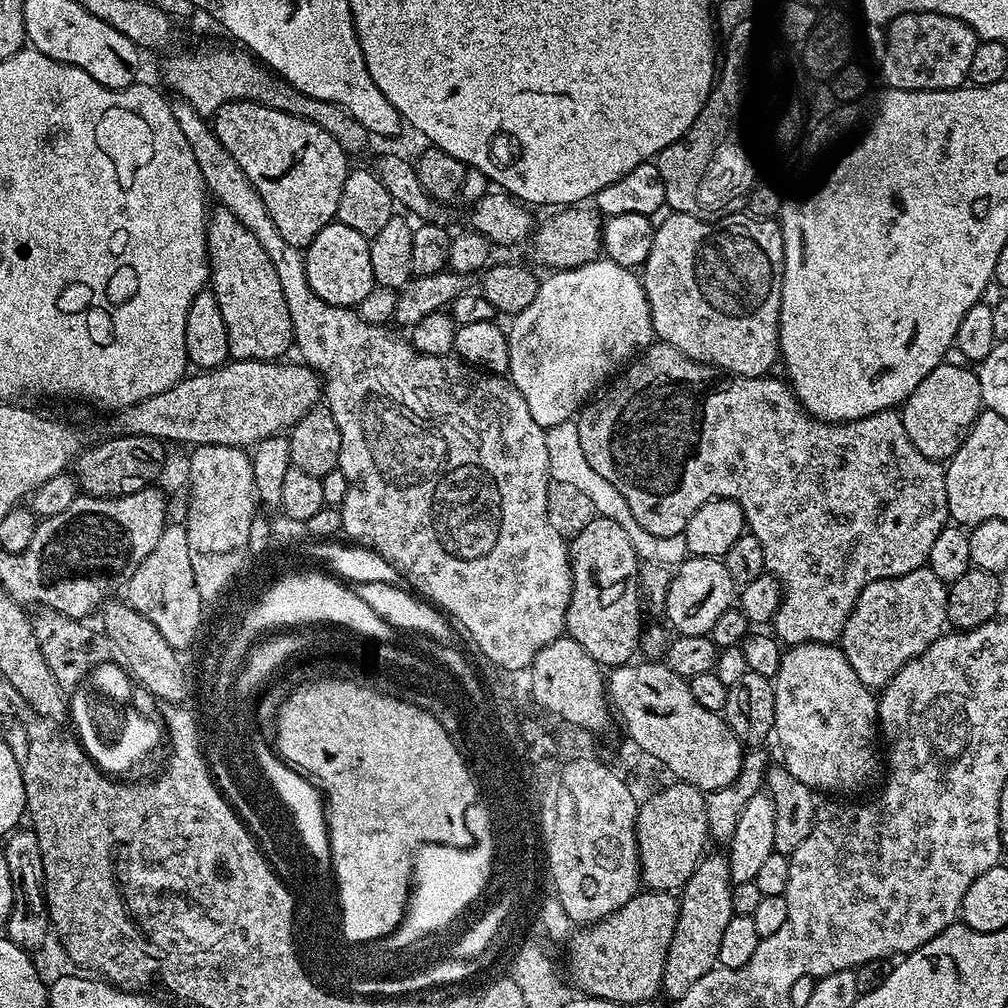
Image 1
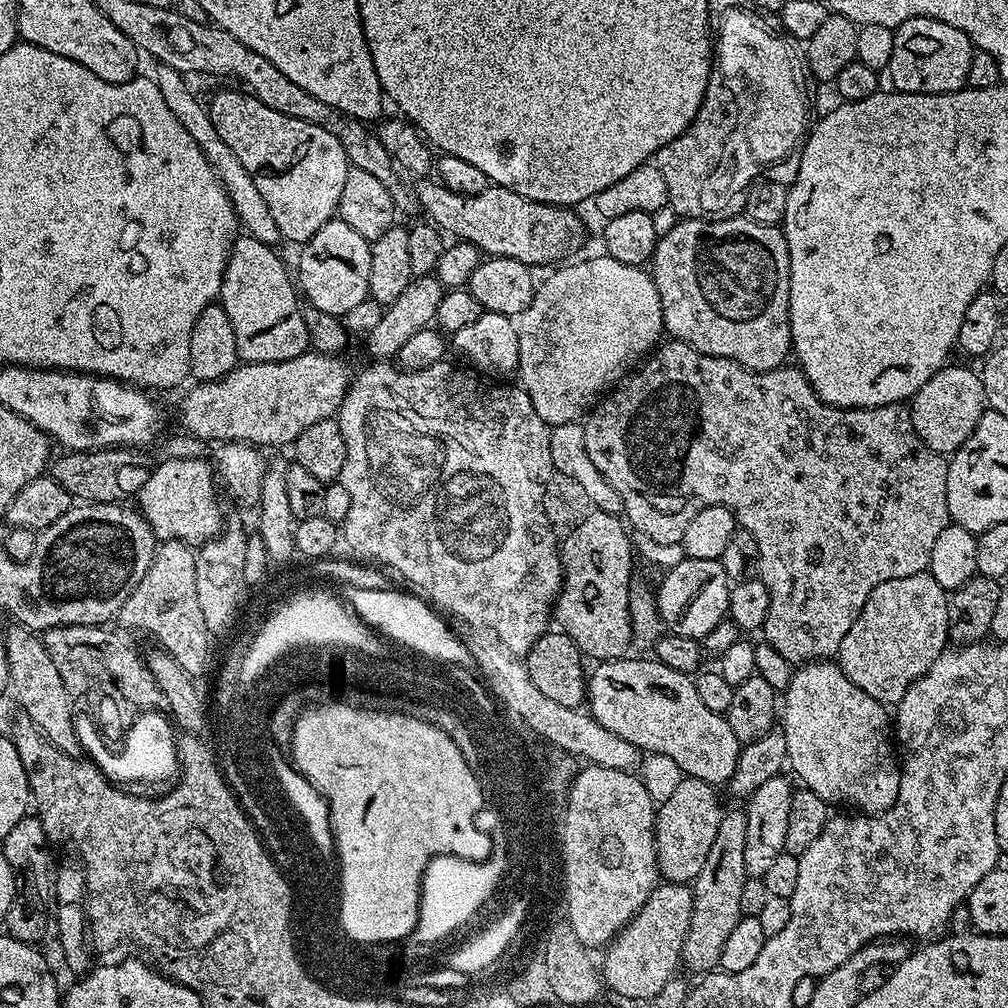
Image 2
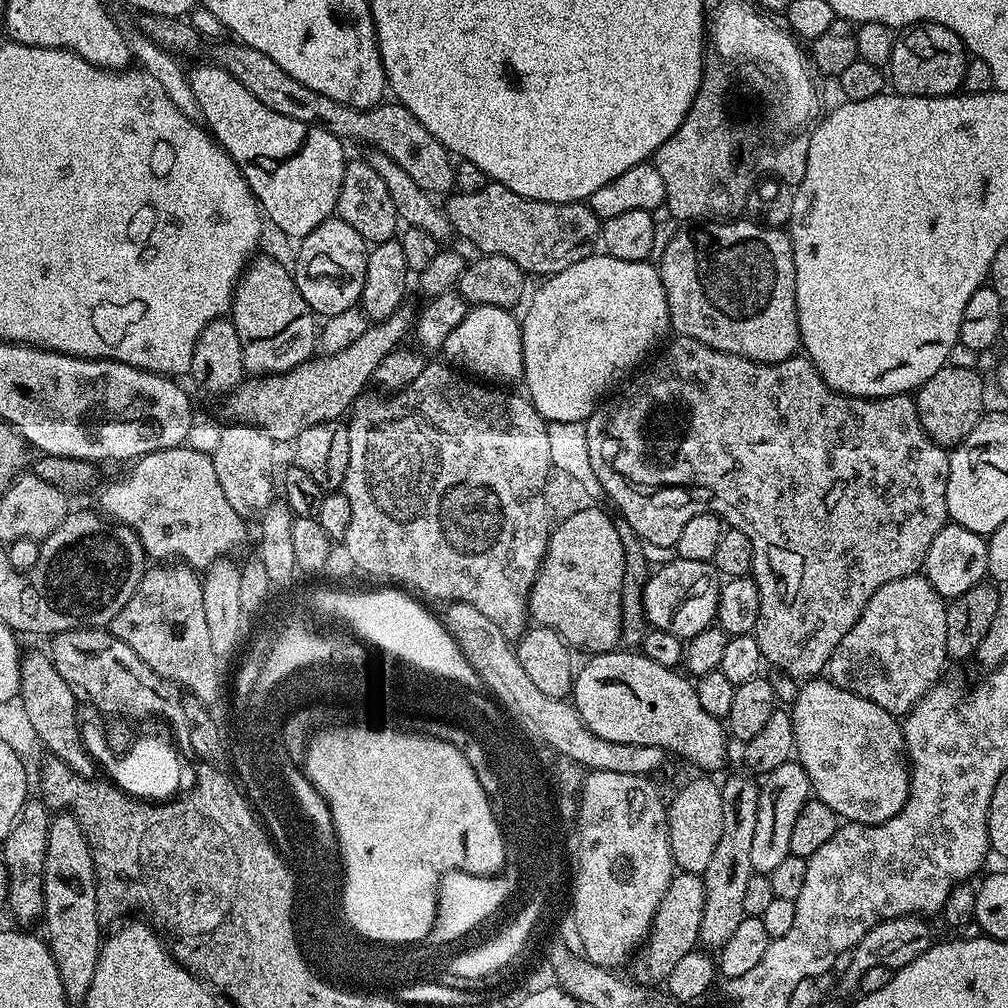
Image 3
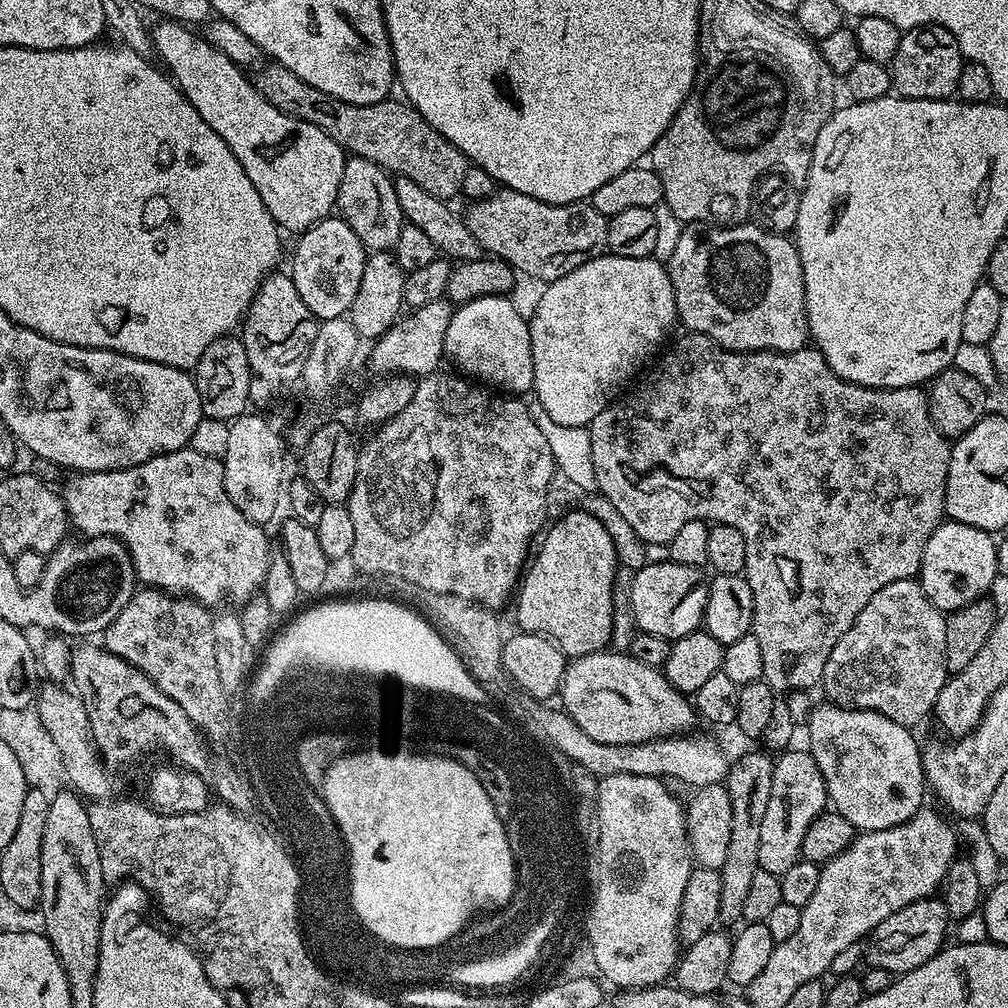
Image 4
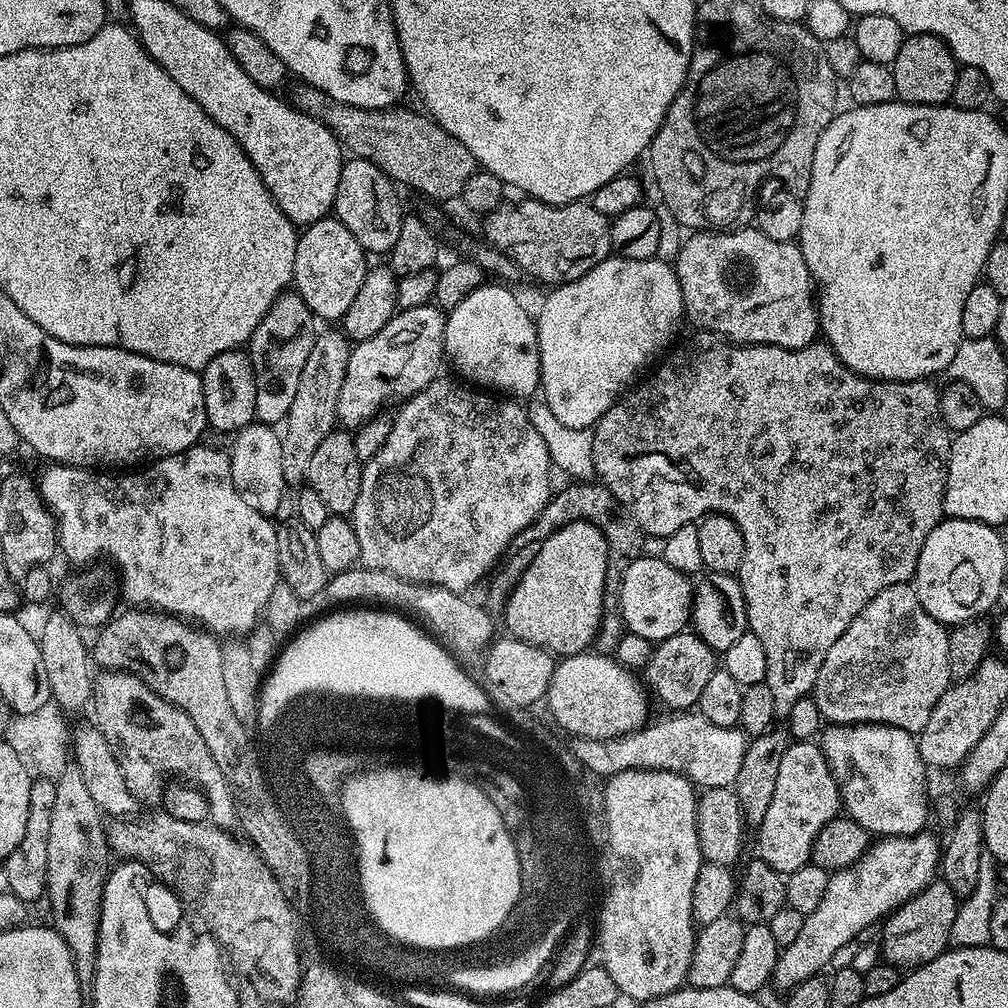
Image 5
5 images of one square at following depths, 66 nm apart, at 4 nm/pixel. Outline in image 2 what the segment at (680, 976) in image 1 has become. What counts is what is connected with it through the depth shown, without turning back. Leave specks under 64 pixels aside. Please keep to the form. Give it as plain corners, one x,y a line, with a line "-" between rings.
743,807
723,809
718,834
714,834
714,843
706,854
706,863
703,864
698,878
692,881
692,913
690,914
690,926
686,930
686,938
682,946
680,959
683,967
688,967
695,974
707,974
717,967
722,958
722,946
730,935
730,930
738,926
741,918
741,893
742,886
749,878
746,870
746,811

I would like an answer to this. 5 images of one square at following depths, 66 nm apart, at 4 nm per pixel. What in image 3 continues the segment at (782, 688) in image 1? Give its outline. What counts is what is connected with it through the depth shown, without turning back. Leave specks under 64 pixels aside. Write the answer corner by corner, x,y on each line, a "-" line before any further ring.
808,678
801,683
800,693
790,705
791,739
796,742
795,759
806,770
815,799
830,806
841,821
853,824
881,824
906,806
910,794
910,761
904,750
901,721
874,702
840,688
827,678

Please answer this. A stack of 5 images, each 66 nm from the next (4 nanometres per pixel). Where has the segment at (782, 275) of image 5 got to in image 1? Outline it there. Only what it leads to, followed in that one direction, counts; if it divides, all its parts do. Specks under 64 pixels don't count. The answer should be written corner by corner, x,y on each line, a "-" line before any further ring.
672,212
664,221
655,225
656,233
654,234
654,242
650,242
650,258
646,258
642,269
642,283
644,293
646,294
646,302
650,306
650,318
652,319
652,330
655,339
661,344
669,344
674,346
674,350
678,350
686,358
690,358
699,364
708,364
712,368
719,368
721,373
731,374
733,376
766,376
773,371
772,367
777,367
778,357
780,354
780,303
782,302
782,274
784,273
784,239
780,233
780,225
776,220
754,220
747,214
741,216
725,215
723,218
717,219
715,222
711,220
699,220
696,217
690,217
688,214

